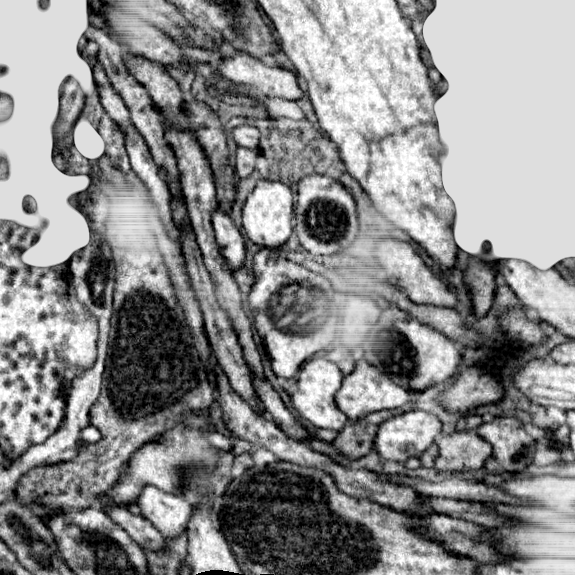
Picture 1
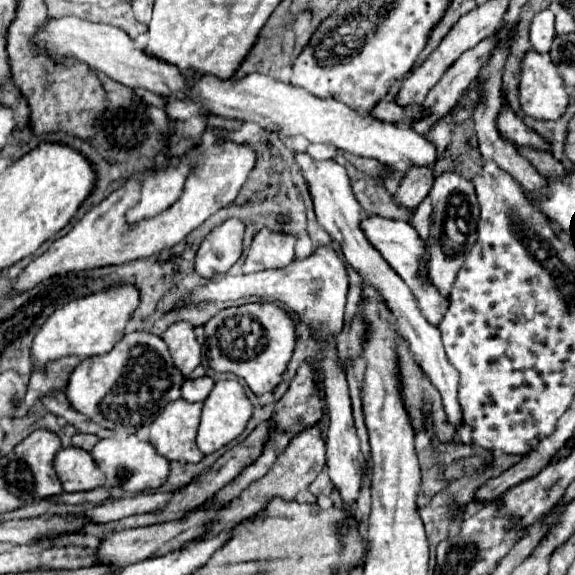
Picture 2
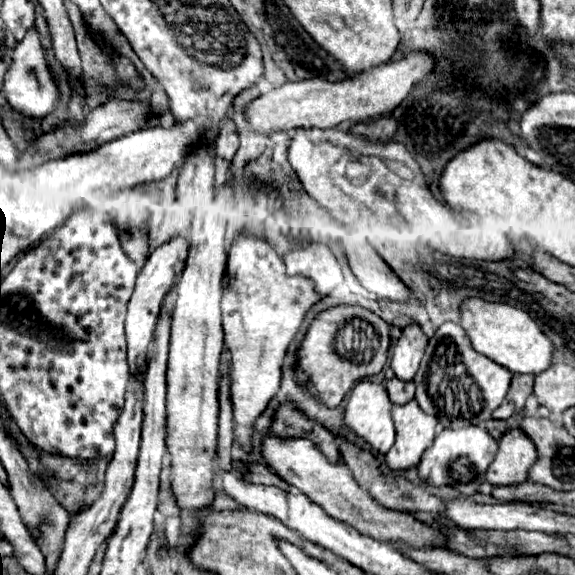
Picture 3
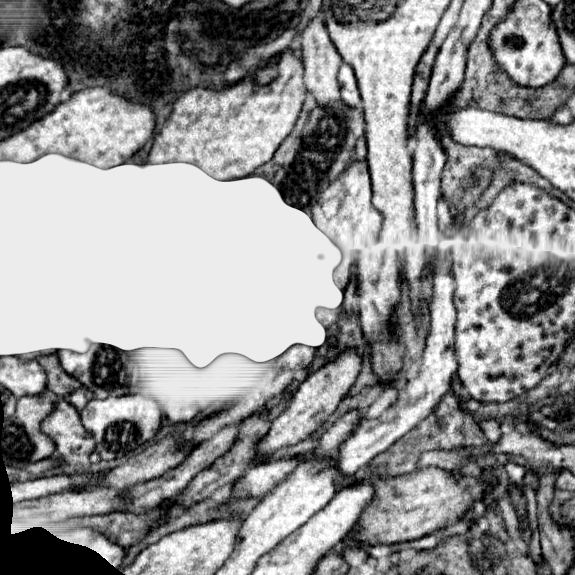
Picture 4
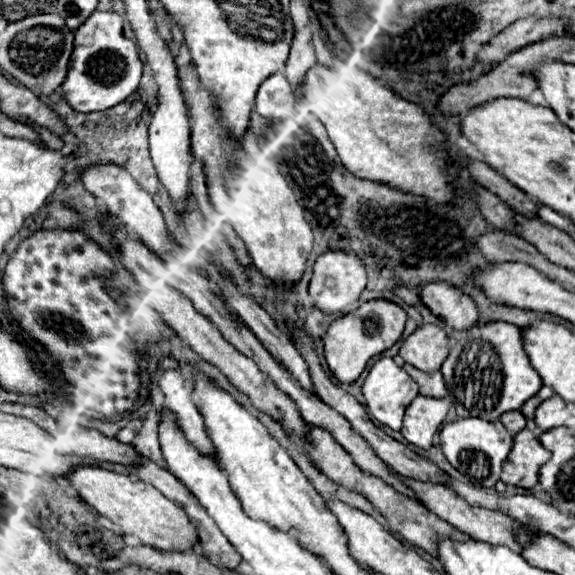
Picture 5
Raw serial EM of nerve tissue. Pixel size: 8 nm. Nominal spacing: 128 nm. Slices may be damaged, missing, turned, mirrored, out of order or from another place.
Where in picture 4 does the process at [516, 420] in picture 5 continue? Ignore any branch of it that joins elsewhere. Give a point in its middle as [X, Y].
[78, 399]

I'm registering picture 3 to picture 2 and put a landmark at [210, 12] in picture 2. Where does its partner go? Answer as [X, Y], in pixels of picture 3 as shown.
[350, 23]

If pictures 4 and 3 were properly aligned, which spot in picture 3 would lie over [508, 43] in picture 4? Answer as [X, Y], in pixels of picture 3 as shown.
[69, 68]

